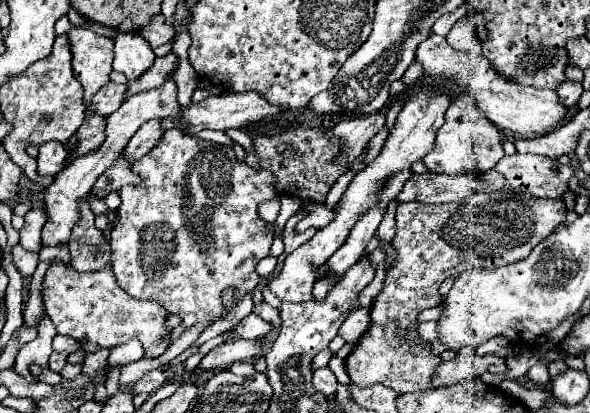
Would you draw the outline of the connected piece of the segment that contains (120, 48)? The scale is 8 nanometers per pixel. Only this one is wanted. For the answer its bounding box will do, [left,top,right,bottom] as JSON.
[114,33,156,81]

